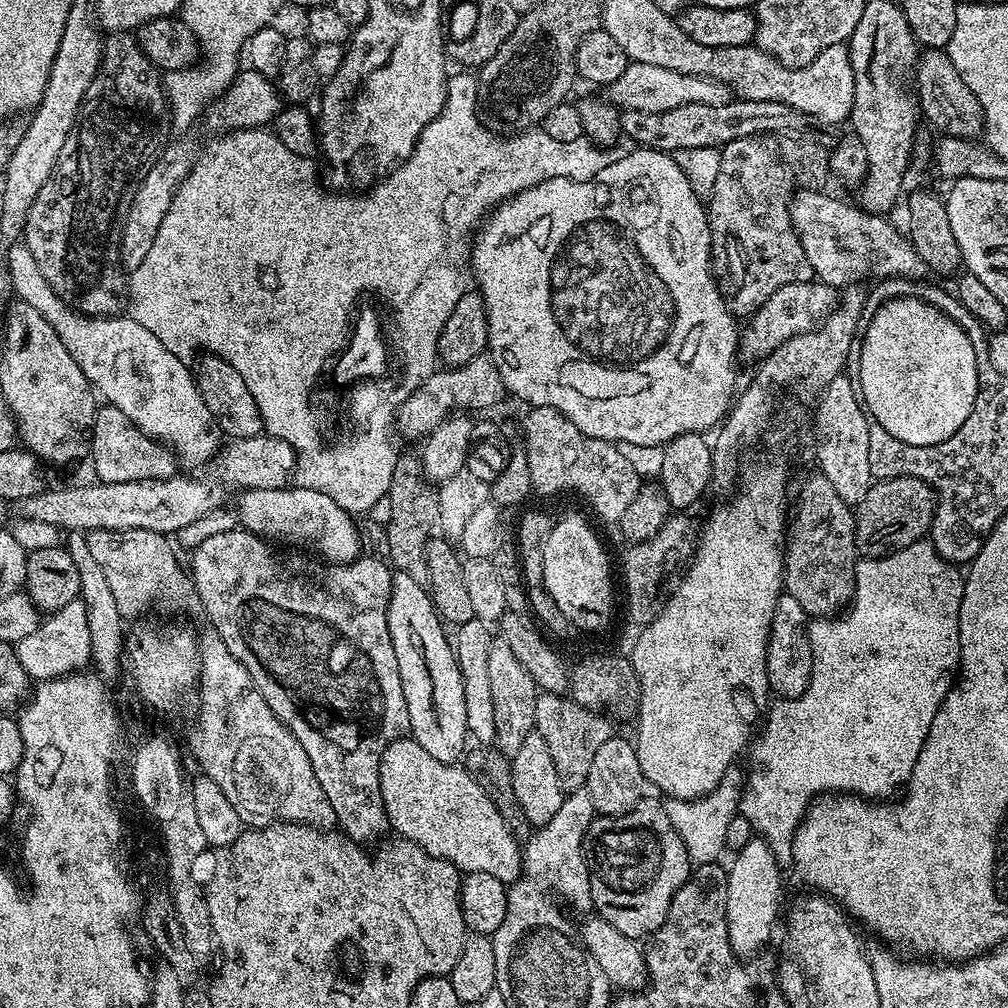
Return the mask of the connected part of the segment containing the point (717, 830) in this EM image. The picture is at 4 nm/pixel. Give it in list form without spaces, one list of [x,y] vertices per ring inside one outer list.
[[[739,767],[729,768],[727,774],[718,782],[710,794],[694,801],[669,799],[666,804],[668,821],[676,829],[680,841],[688,852],[688,859],[693,865],[714,864],[721,858],[720,851],[725,851],[726,830],[734,817],[738,815],[740,794],[742,791],[742,772]]]

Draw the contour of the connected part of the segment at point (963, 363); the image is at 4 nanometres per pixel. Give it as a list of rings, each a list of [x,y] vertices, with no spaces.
[[[896,297],[884,303],[862,334],[857,358],[858,390],[865,411],[907,445],[946,441],[966,422],[977,400],[979,360],[968,335],[920,297]]]

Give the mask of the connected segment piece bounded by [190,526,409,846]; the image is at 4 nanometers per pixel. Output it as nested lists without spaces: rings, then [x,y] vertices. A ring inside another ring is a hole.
[[[237,526],[229,532],[211,535],[196,548],[191,549],[192,568],[190,564],[190,579],[196,590],[196,600],[204,607],[208,620],[214,631],[221,636],[226,649],[237,659],[238,663],[249,671],[249,676],[257,688],[258,694],[266,700],[267,706],[277,718],[288,728],[290,734],[298,740],[299,745],[306,750],[313,766],[314,777],[333,807],[339,831],[357,844],[367,845],[367,840],[379,841],[389,827],[388,815],[384,813],[382,790],[380,789],[380,756],[390,742],[401,739],[409,731],[406,698],[402,694],[402,682],[398,674],[398,658],[394,654],[390,626],[388,625],[388,607],[392,593],[393,569],[383,559],[375,560],[372,556],[363,555],[350,564],[329,564],[308,554],[297,554],[292,550],[281,550],[273,546],[263,536],[255,536]]]

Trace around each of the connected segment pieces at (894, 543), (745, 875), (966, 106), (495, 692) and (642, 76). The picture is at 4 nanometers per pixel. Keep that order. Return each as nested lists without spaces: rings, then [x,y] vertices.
[[[913,476],[876,480],[866,498],[862,498],[854,508],[857,553],[864,558],[889,556],[925,539],[932,527],[935,509],[936,494],[925,480]]]
[[[752,838],[743,848],[733,855],[733,862],[726,868],[728,881],[726,882],[726,926],[730,946],[736,955],[741,958],[749,958],[755,952],[760,952],[768,944],[772,936],[772,926],[776,922],[776,910],[780,906],[780,870],[767,843],[762,838]]]
[[[924,48],[919,53],[914,76],[916,75],[916,88],[914,87],[914,96],[918,101],[918,112],[921,117],[928,119],[928,124],[932,128],[937,128],[937,133],[946,136],[957,136],[963,140],[973,140],[981,135],[984,125],[984,112],[981,110],[980,103],[966,82],[962,82],[962,74],[954,70],[952,59],[948,57],[947,51],[943,48]]]
[[[499,638],[493,639],[490,646],[490,658],[488,660],[490,678],[490,698],[494,702],[494,734],[496,735],[495,748],[506,757],[518,754],[518,749],[522,747],[522,741],[525,740],[526,734],[534,731],[536,723],[534,722],[534,706],[538,689],[534,678],[530,678],[530,674],[526,674],[526,666],[522,666],[522,662],[518,662],[518,657],[510,651],[510,646],[506,646],[506,642]]]
[[[629,62],[625,72],[618,77],[618,82],[607,85],[607,103],[617,109],[629,112],[661,112],[674,110],[674,106],[683,104],[701,104],[702,106],[726,106],[734,98],[733,90],[714,78],[682,74],[674,70],[666,70],[666,66],[650,66],[646,62]]]

